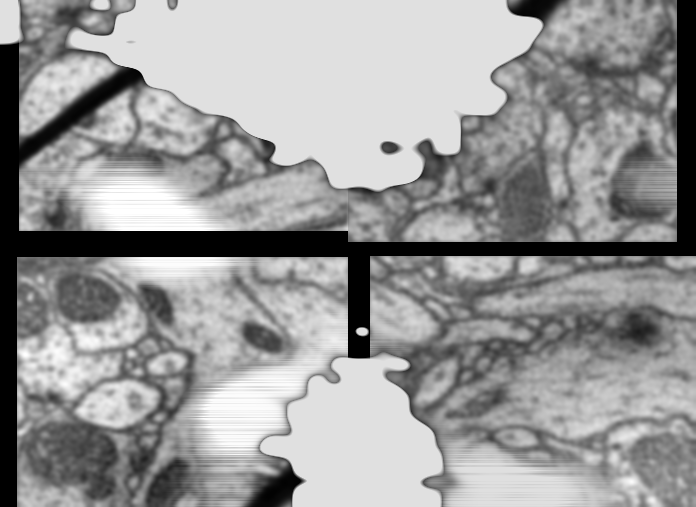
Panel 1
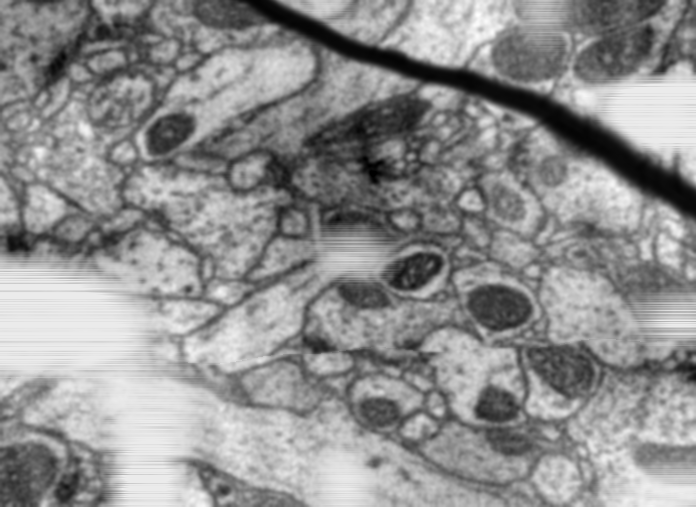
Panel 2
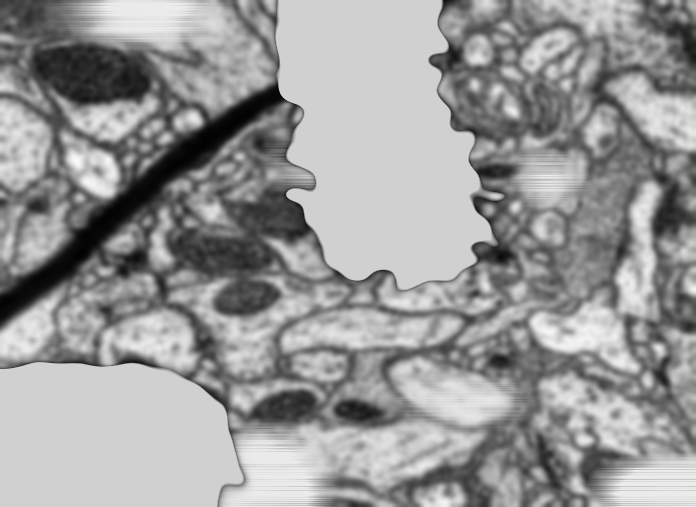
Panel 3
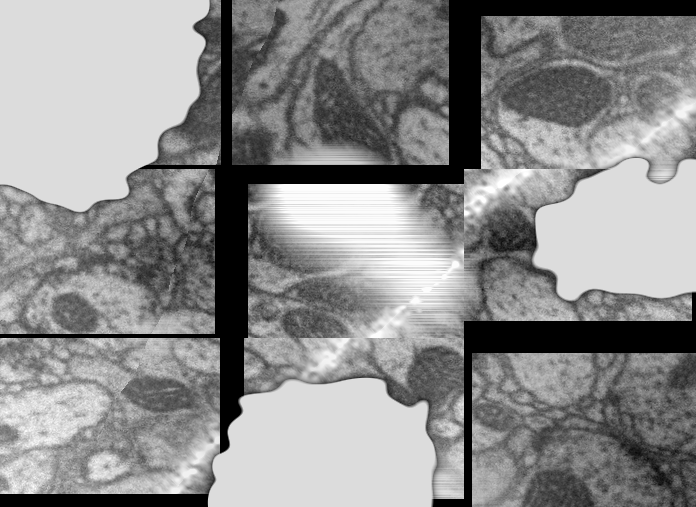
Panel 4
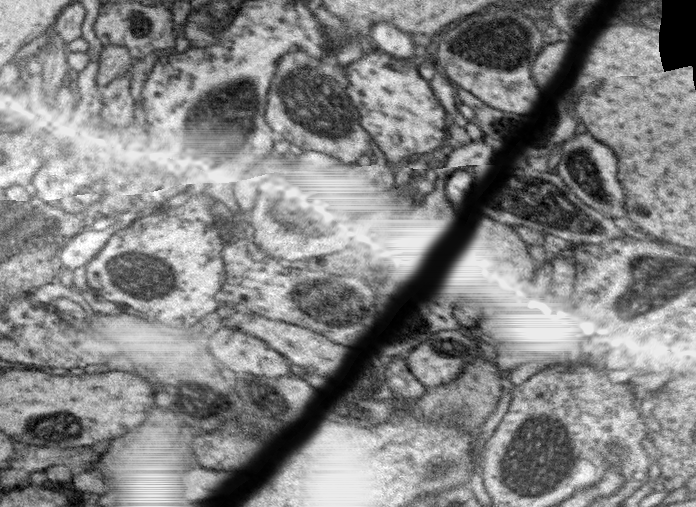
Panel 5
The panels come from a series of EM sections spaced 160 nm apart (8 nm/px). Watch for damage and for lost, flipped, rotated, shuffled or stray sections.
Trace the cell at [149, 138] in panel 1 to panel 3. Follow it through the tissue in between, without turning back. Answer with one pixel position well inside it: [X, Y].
[148, 357]

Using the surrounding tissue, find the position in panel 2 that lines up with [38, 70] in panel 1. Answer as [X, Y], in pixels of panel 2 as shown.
[626, 297]

